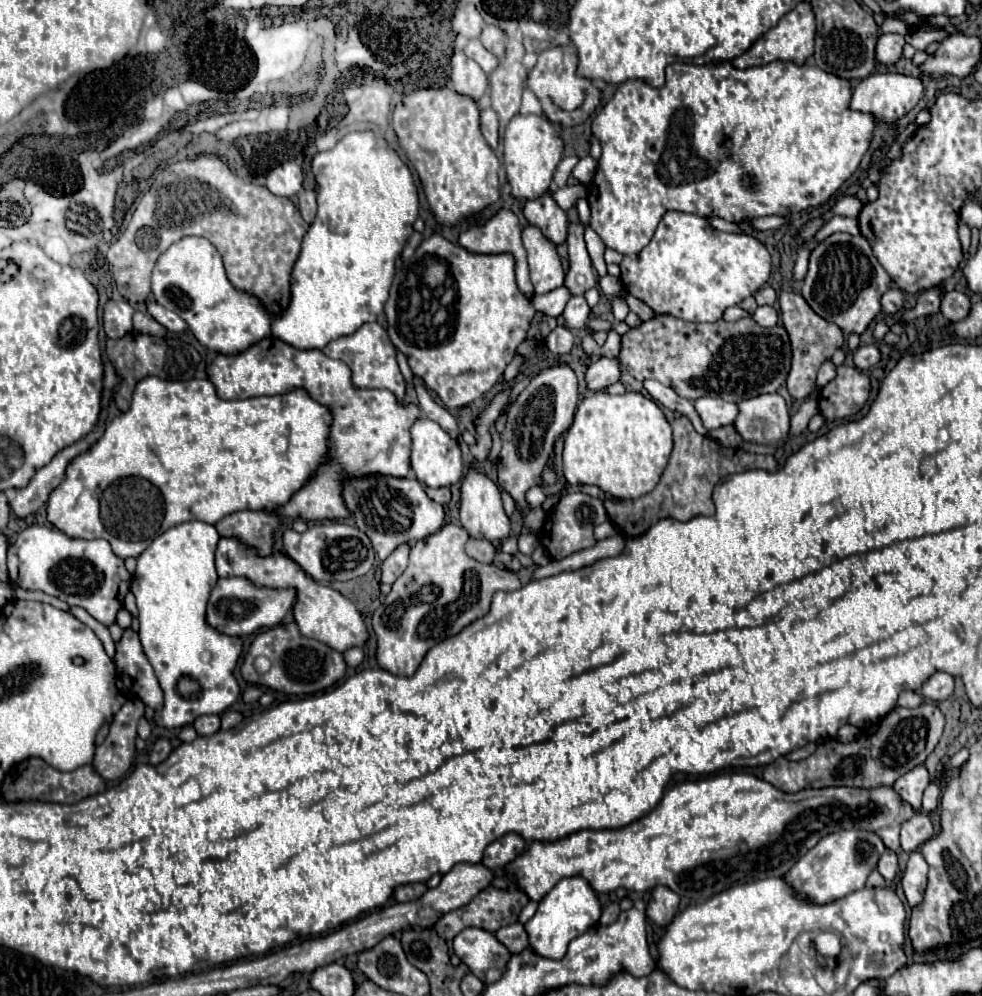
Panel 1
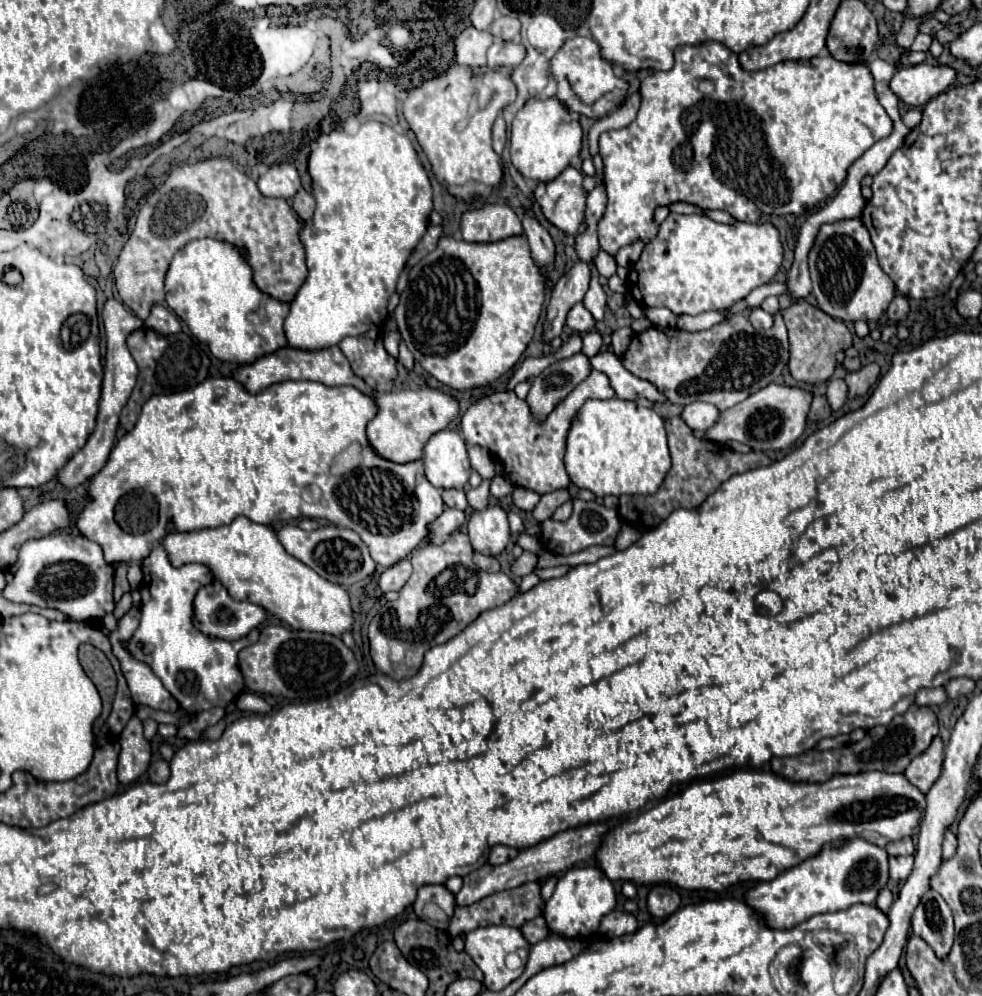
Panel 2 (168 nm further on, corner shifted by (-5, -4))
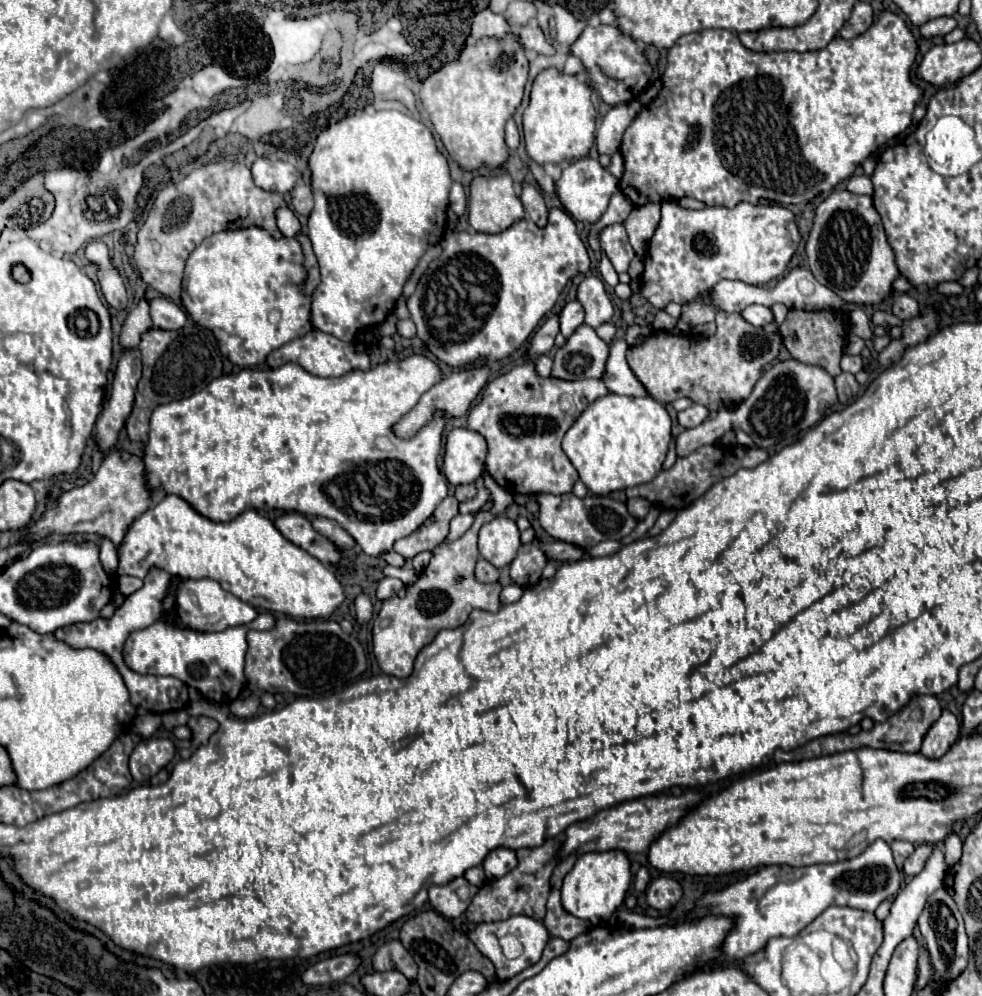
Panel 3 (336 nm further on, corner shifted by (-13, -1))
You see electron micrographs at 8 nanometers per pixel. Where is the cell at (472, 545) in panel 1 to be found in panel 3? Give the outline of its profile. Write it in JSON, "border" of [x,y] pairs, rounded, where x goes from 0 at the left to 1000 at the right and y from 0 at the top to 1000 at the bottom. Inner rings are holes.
{"border":[[[487,560],[483,576],[487,584],[505,584],[507,582],[507,572],[501,566],[497,566],[493,560]]]}

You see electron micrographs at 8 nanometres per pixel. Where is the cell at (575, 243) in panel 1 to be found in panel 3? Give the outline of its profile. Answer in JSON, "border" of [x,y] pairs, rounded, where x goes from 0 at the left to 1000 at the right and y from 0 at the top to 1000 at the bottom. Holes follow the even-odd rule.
{"border":[[[560,317],[540,339],[538,345],[538,355],[556,355],[562,351],[564,347],[564,339],[570,333],[570,325],[568,325],[568,317]]]}

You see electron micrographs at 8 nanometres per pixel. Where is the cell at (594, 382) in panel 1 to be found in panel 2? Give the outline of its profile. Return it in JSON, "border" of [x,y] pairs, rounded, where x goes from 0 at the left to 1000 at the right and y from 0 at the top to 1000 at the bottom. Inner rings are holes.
{"border":[[[603,370],[601,377],[562,413],[562,417],[554,425],[546,425],[542,421],[542,415],[536,407],[536,403],[527,401],[523,395],[503,395],[499,399],[493,399],[491,403],[483,405],[470,419],[470,435],[479,447],[491,447],[501,457],[509,459],[513,465],[513,475],[517,481],[521,481],[523,487],[536,489],[546,493],[548,497],[576,491],[580,481],[574,471],[574,455],[576,455],[576,437],[580,433],[580,425],[595,407],[597,401],[623,401],[625,391],[621,387],[621,381],[613,374]]]}

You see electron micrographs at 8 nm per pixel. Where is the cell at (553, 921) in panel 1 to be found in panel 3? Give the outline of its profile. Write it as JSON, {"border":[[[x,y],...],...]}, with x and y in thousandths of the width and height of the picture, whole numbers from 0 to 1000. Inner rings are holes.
{"border":[[[617,853],[617,855],[597,855],[589,859],[585,871],[576,878],[572,888],[572,908],[574,912],[603,928],[611,928],[623,920],[623,916],[635,906],[635,900],[644,886],[642,863],[633,853]]]}

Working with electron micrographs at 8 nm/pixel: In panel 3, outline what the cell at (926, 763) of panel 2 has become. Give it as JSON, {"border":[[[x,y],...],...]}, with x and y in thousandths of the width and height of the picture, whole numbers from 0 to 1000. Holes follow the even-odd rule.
{"border":[[[961,713],[959,719],[943,735],[937,755],[945,761],[957,761],[976,743],[976,739],[978,739],[976,721],[967,713]]]}

